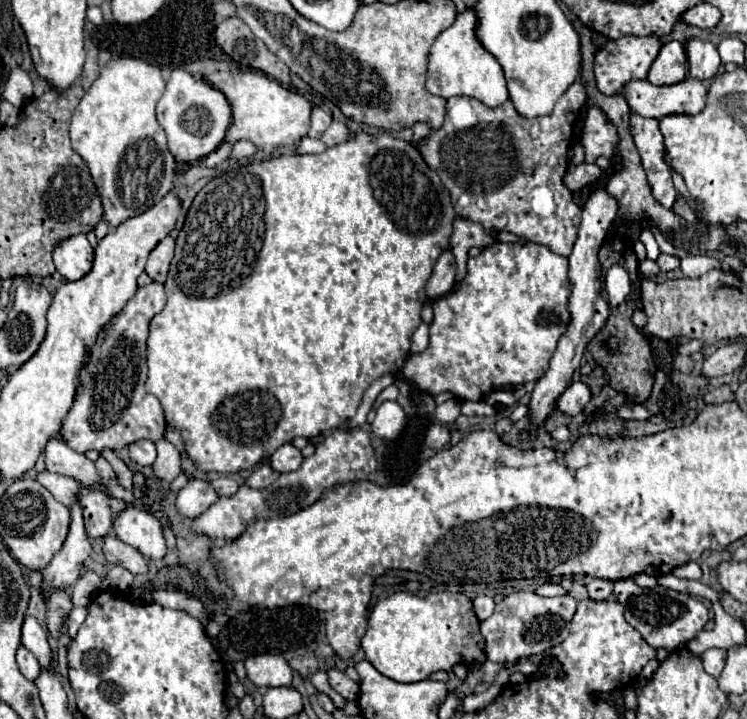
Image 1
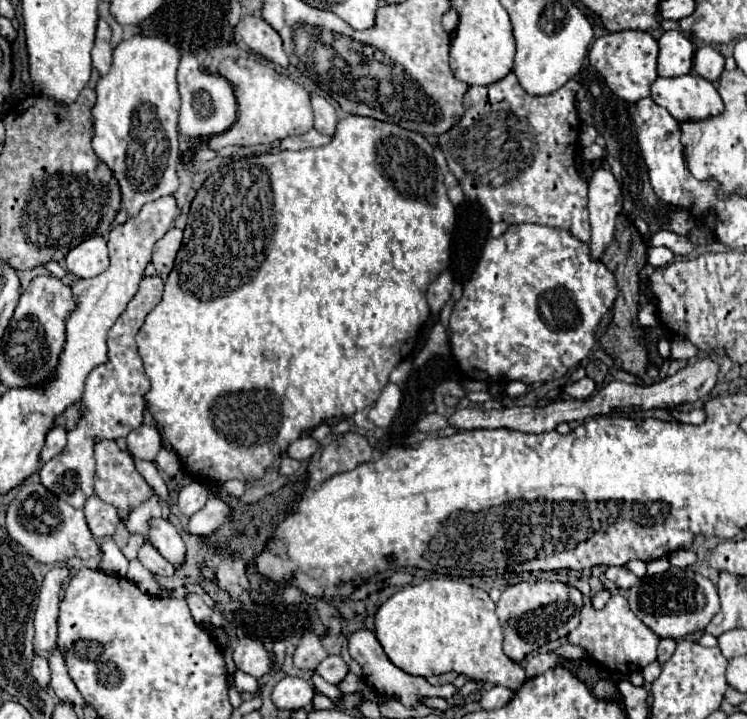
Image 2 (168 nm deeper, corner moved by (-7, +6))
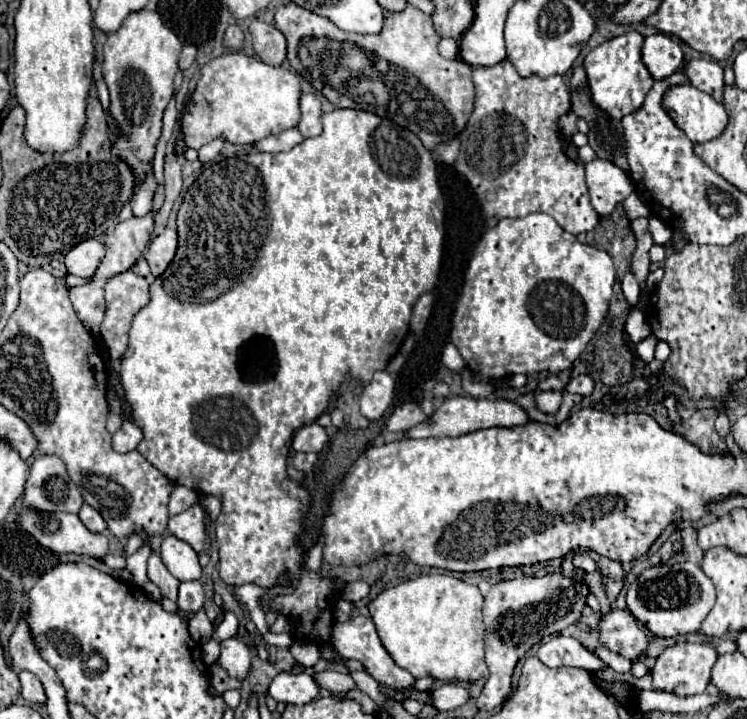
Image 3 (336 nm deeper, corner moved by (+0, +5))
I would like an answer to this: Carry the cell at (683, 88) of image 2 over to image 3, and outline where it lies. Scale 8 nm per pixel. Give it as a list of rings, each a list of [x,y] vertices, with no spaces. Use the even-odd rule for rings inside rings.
[[[690,84],[668,86],[664,92],[662,108],[692,142],[708,142],[720,136],[728,124],[724,106],[710,94],[700,92]]]

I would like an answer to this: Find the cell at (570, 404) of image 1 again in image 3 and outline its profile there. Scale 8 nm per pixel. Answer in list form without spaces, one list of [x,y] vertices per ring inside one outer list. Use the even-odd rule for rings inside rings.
[[[582,374],[582,376],[576,376],[576,378],[572,378],[572,380],[568,382],[566,390],[568,390],[568,392],[572,392],[572,394],[588,396],[588,394],[592,394],[592,390],[594,390],[594,382],[592,382],[592,378],[590,378],[590,376]]]

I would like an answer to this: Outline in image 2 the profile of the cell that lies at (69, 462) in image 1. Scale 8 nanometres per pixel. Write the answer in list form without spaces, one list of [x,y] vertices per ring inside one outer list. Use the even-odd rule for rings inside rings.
[[[55,425],[53,429],[49,429],[49,433],[47,433],[47,437],[45,437],[45,445],[43,445],[43,449],[41,449],[41,459],[43,459],[43,461],[53,459],[55,455],[59,455],[59,453],[63,451],[65,443],[67,443],[67,441],[65,441],[65,429],[59,427],[59,425]]]

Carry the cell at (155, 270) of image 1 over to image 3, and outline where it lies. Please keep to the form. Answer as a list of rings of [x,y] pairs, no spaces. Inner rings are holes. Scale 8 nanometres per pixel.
[[[166,228],[162,234],[158,234],[148,244],[146,262],[148,262],[154,276],[160,276],[168,268],[168,264],[174,258],[176,246],[178,246],[178,240],[176,240],[176,230],[174,228]]]

